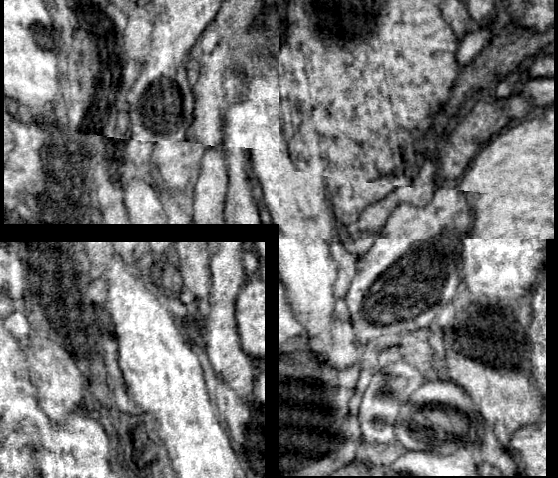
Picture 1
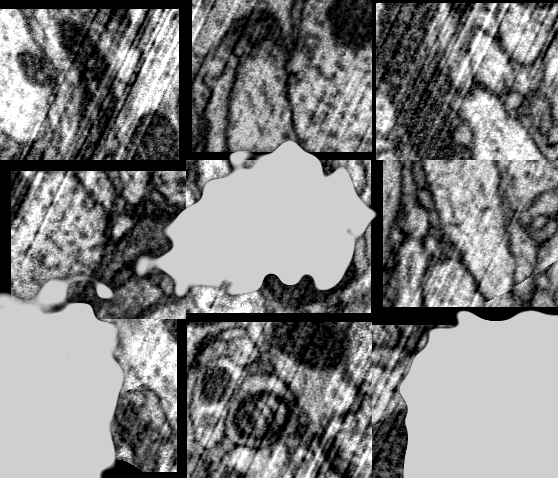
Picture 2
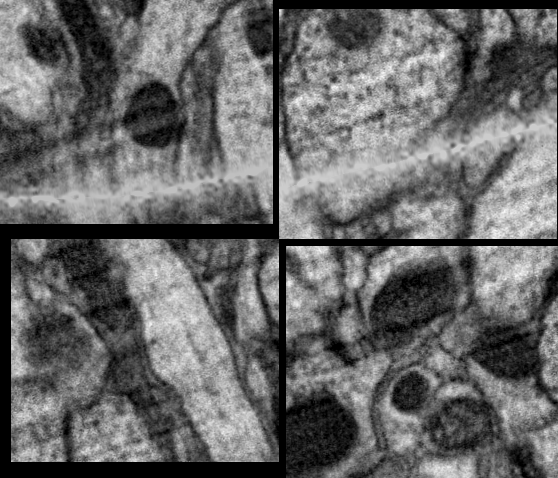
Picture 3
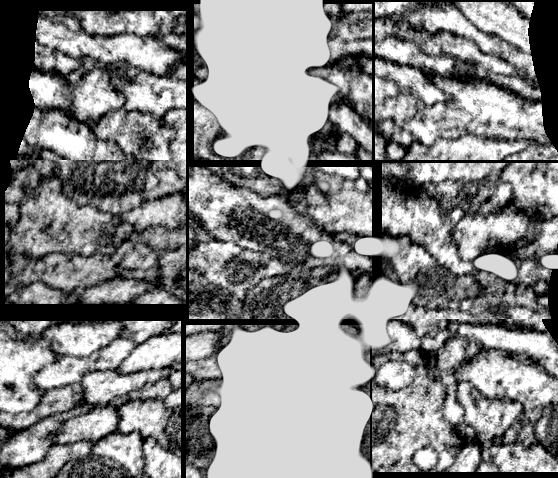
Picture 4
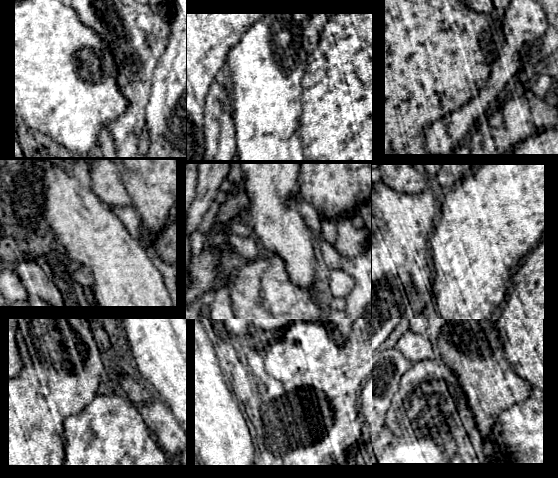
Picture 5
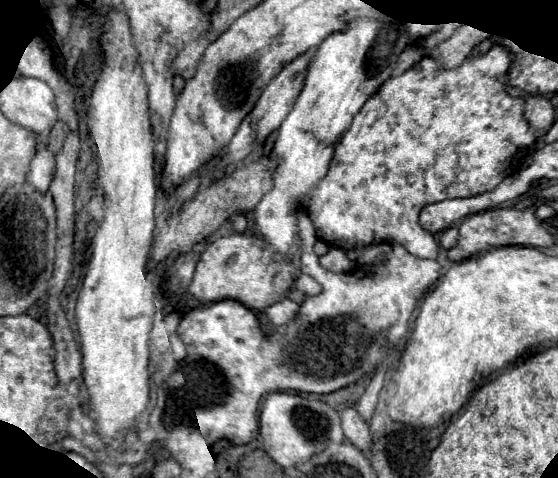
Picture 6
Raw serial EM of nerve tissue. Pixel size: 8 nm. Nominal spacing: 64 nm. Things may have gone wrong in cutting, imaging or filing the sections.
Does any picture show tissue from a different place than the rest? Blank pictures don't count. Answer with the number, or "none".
4

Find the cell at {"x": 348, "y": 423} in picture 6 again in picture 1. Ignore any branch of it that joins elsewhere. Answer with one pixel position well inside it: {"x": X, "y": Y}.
{"x": 417, "y": 352}

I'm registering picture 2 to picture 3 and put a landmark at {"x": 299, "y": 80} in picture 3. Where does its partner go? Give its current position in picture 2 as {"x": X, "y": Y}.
{"x": 306, "y": 67}

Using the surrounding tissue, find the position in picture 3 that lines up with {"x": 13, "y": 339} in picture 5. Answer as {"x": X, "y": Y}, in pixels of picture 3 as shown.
{"x": 19, "y": 340}

